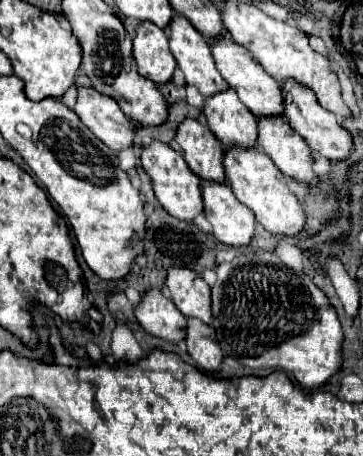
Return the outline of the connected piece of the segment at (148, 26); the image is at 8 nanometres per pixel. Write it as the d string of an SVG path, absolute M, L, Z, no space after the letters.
M139 22L133 38L133 58L141 76L153 80L155 84L165 84L171 80L175 70L175 58L169 50L167 32L153 22Z

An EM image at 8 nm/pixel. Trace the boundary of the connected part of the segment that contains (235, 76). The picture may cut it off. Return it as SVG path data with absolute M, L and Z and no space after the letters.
M219 36L219 38L213 38L209 42L211 46L211 54L215 58L215 66L217 70L221 72L221 76L225 78L225 82L237 90L239 94L239 100L255 114L255 116L277 116L277 114L283 114L283 96L281 96L281 88L279 84L259 66L259 62L253 60L253 56L249 54L247 48L239 46L237 42L233 42L231 38L227 36Z

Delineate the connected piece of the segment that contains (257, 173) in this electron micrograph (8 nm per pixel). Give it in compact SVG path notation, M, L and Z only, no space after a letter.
M229 146L225 148L225 154L223 154L223 168L225 168L227 184L235 192L237 200L255 212L257 222L267 232L275 236L293 236L303 230L305 216L303 216L301 204L295 198L295 194L287 188L281 170L271 162L271 158L265 152L261 152L259 148Z

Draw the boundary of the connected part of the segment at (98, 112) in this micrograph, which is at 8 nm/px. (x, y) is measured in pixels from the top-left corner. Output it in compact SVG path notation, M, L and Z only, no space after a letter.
M77 86L75 114L111 150L121 152L133 142L133 122L121 112L119 104L89 86Z

